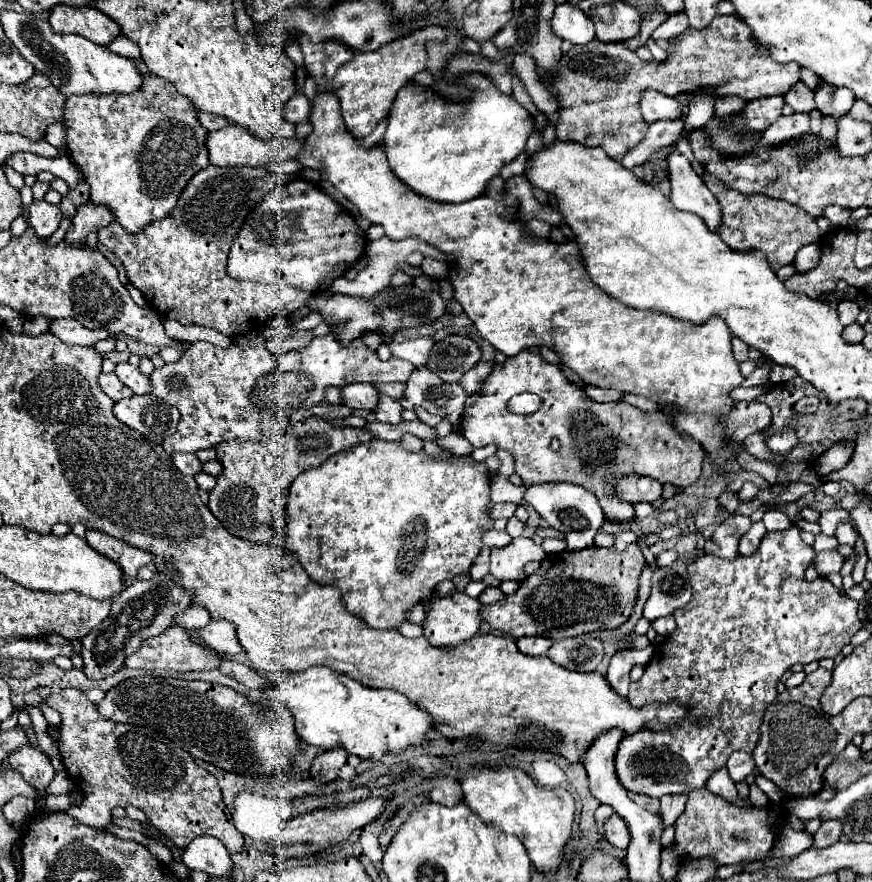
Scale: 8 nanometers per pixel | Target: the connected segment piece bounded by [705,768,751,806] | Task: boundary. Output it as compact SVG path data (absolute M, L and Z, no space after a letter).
M719 768L705 784L705 788L717 796L723 796L725 800L737 804L737 806L751 806L749 800L737 800L737 790L735 790L735 782L731 780L727 768Z

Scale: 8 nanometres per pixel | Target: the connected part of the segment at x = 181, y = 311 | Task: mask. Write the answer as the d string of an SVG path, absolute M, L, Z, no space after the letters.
M209 166L207 170L199 170L193 180L181 192L177 206L169 216L159 222L147 224L143 230L129 234L119 222L111 222L109 226L99 230L99 242L107 246L125 266L127 276L135 288L139 288L145 300L153 306L153 310L165 320L177 320L185 326L207 326L229 338L257 332L271 324L271 320L279 316L291 316L295 310L307 306L311 292L293 288L293 286L273 286L273 284L257 284L247 280L235 280L227 274L227 256L233 240L239 236L243 222L265 194L273 188L289 182L285 176L273 174L267 168L245 168L245 166Z

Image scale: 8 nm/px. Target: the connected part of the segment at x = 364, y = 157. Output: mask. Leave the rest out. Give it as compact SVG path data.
M301 34L297 36L297 44L305 56L305 72L317 84L317 94L313 98L309 116L313 132L305 138L305 150L297 160L307 168L317 170L321 174L321 180L331 182L349 202L357 206L363 218L371 220L373 224L381 224L391 240L413 236L433 244L443 252L453 254L459 266L459 274L453 280L455 300L459 300L465 314L471 318L485 340L489 340L501 354L509 358L533 346L547 346L561 358L565 366L577 372L585 384L597 388L613 388L625 394L639 394L661 404L659 412L671 418L679 434L699 442L713 466L725 464L745 448L745 444L737 444L727 438L725 422L721 420L735 408L729 392L733 388L739 388L743 382L739 364L731 352L731 332L727 332L723 320L711 318L707 324L695 326L683 320L671 320L669 316L659 316L657 312L635 310L615 300L613 296L607 296L597 284L589 280L583 256L575 242L555 244L549 240L539 242L539 238L525 238L527 234L523 230L523 224L517 224L517 200L507 200L507 196L495 200L483 194L461 204L449 204L413 192L407 188L407 184L395 178L381 146L369 150L359 146L357 138L351 136L343 124L339 98L325 90L327 84L335 78L337 68L353 58L353 50L339 40L323 40L319 44L313 44Z

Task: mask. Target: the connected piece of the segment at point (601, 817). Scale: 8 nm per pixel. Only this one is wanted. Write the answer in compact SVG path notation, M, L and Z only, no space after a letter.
M606 804L600 805L595 812L595 820L598 827L599 838L604 838L603 825L605 820L613 814L613 809Z

